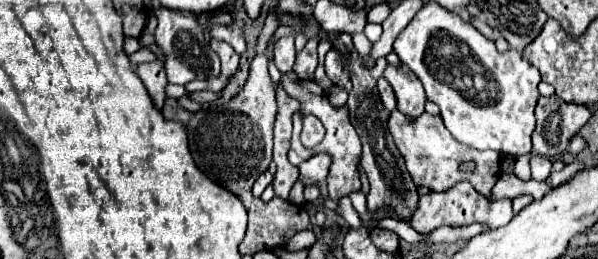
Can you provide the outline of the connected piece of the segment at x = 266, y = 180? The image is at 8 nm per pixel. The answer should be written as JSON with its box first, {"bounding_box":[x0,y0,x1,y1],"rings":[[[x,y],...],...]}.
{"bounding_box":[252,171,274,197],"rings":[[[264,171],[264,173],[256,179],[256,183],[254,183],[254,191],[252,191],[252,193],[254,193],[256,197],[260,197],[262,191],[272,183],[272,177],[274,177],[274,175],[272,175],[270,171]]]}

